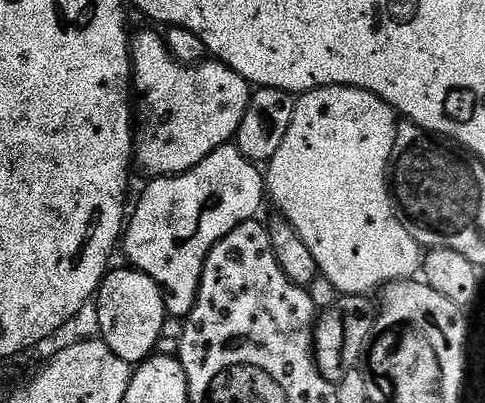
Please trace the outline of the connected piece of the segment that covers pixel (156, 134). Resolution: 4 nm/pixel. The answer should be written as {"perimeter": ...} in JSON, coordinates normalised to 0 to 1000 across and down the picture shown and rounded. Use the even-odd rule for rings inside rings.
{"perimeter":[[[293,79],[268,104],[268,161],[276,169],[272,201],[280,231],[280,298],[276,320],[276,397],[303,427],[303,439],[367,437],[404,414],[454,362],[489,340],[495,303],[515,261],[520,211],[487,184],[468,159],[419,154],[373,159],[342,119],[342,102],[318,79]]]}

